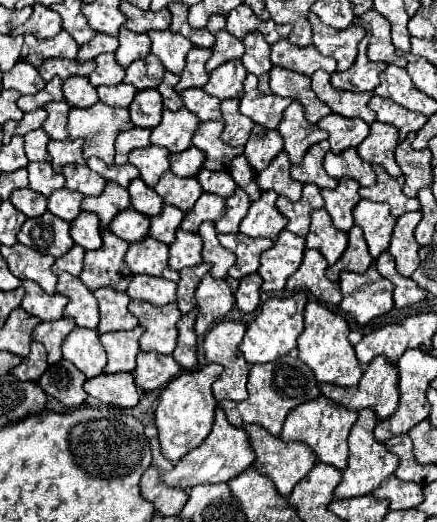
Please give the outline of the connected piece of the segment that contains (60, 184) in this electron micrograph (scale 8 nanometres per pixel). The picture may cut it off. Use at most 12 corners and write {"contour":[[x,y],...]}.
{"contour":[[49,161],[29,163],[29,187],[45,197],[65,187]]}

